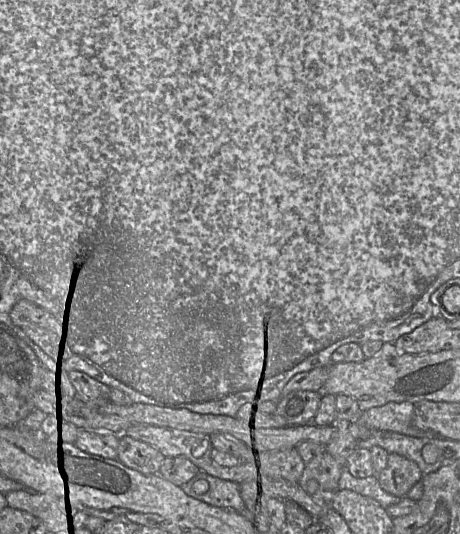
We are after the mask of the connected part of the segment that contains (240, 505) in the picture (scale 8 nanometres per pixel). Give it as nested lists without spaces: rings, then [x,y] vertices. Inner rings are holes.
[[[200,471],[194,478],[183,484],[182,487],[189,496],[195,499],[212,506],[232,509],[244,514],[244,501],[240,494],[239,484],[236,482],[214,477],[204,471]],[[198,480],[208,481],[210,487],[207,493],[197,494],[193,491],[193,485]]]

